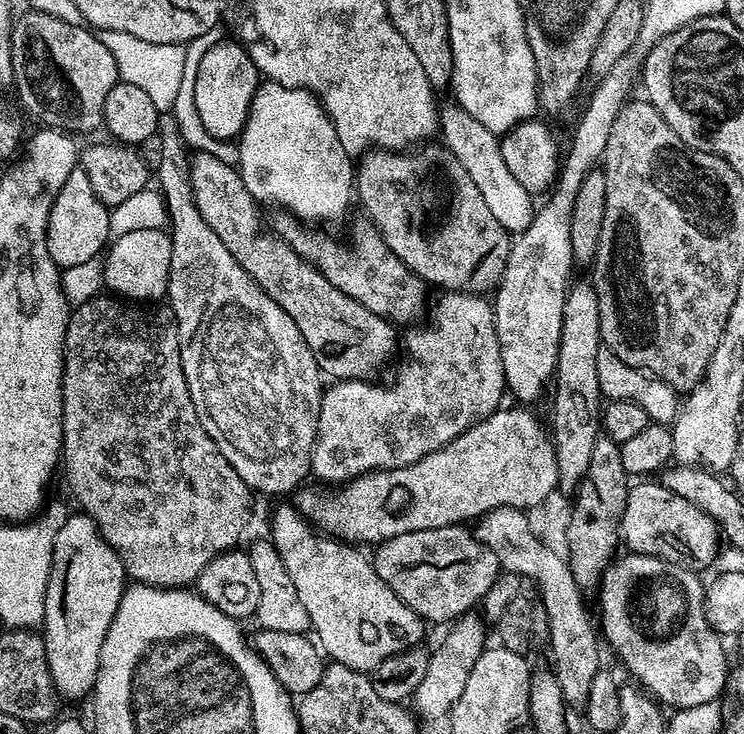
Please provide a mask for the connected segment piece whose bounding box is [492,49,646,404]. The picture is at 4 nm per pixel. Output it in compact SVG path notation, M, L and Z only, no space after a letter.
M631 49L626 50L622 57L611 66L607 74L597 82L597 86L577 124L570 150L566 152L560 166L560 174L554 184L548 202L533 213L533 220L526 230L517 233L512 239L508 264L504 268L503 278L494 292L493 301L495 314L496 337L499 340L500 357L503 362L505 385L520 400L530 404L542 392L546 382L555 375L557 354L560 349L562 313L565 309L565 298L572 285L572 268L574 269L573 248L570 246L570 216L573 214L575 195L582 186L582 180L590 169L597 167L603 159L606 142L609 141L610 130L613 129L615 118L629 99L629 92L634 80L641 77L646 58L638 56Z

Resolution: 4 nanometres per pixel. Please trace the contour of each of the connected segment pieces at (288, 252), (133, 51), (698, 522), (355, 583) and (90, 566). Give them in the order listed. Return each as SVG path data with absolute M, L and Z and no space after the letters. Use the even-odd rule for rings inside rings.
M197 151L197 156L195 153L191 157L190 175L196 208L202 214L202 218L206 218L210 230L214 230L218 238L222 238L226 250L234 254L242 270L246 270L246 274L250 274L250 278L254 278L254 282L258 282L258 286L262 286L262 290L266 290L266 294L270 294L270 298L274 298L274 302L278 302L278 306L282 306L282 310L286 310L286 314L294 318L294 326L298 326L306 346L310 346L320 371L325 377L332 376L328 378L335 378L337 381L375 377L372 375L391 358L396 344L398 348L398 332L396 336L395 330L392 329L395 328L393 321L366 310L366 306L350 298L350 294L342 294L338 286L331 284L315 266L302 259L284 241L284 237L279 232L269 225L268 229L264 225L263 218L260 217L259 210L256 209L259 208L258 201L250 194L250 190L246 190L246 182L242 182L239 171L233 165L231 168L226 161L202 151Z
M102 30L99 37L110 54L114 55L120 80L125 84L141 87L150 95L161 114L169 113L182 83L184 68L188 65L187 47L182 44L145 42L126 31Z
M636 482L626 498L626 510L620 519L620 538L625 549L641 556L711 565L722 547L722 533L716 521L698 505L674 494L663 483ZM689 560L689 561L688 561Z
M295 503L280 504L273 510L270 539L294 581L298 599L310 614L311 631L329 661L370 674L390 654L415 648L423 641L425 621L378 578L371 559L364 557L359 547L321 534L301 516Z
M83 514L75 515L69 515L56 531L50 578L46 582L46 610L42 625L46 662L50 666L50 678L56 687L56 695L61 701L91 697L100 669L102 642L106 642L106 630L110 630L110 622L114 622L114 614L122 602L126 587L124 563L116 551L104 541L91 518Z

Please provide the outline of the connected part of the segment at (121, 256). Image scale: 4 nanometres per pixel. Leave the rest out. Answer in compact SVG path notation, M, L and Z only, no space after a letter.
M164 228L130 230L130 234L115 237L107 245L104 260L104 280L117 297L129 302L160 302L168 295L172 238Z

